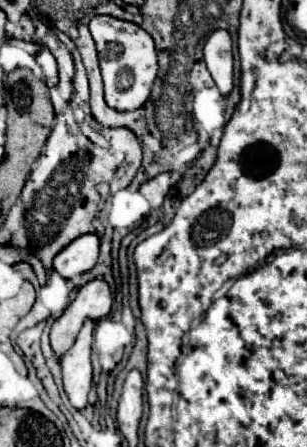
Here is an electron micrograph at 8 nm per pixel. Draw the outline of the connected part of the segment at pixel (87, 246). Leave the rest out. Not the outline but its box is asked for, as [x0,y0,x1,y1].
[53,234,101,278]

